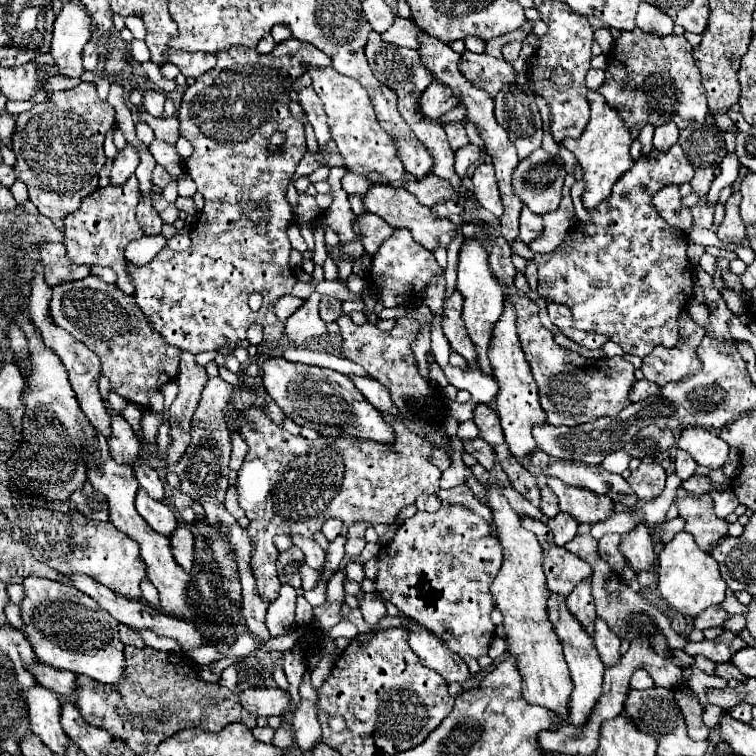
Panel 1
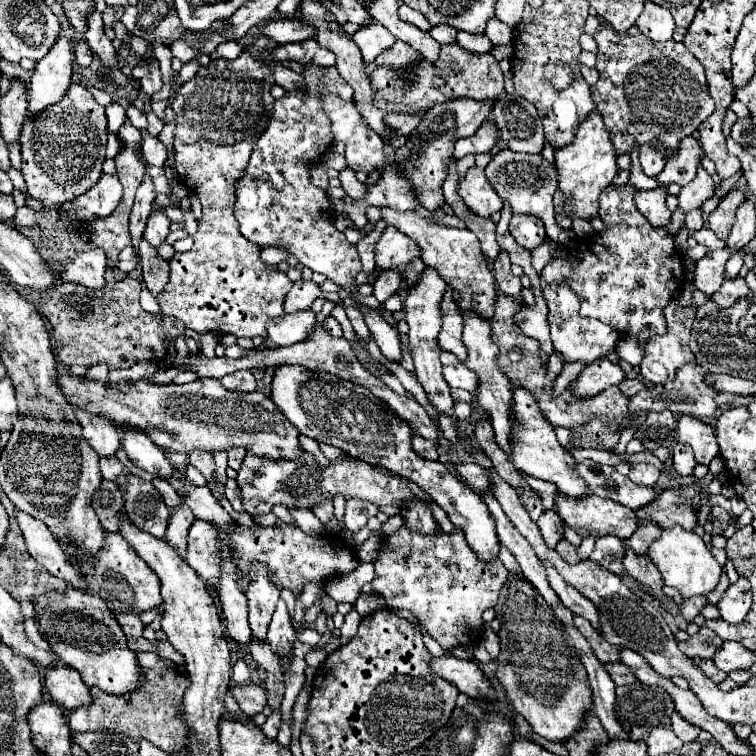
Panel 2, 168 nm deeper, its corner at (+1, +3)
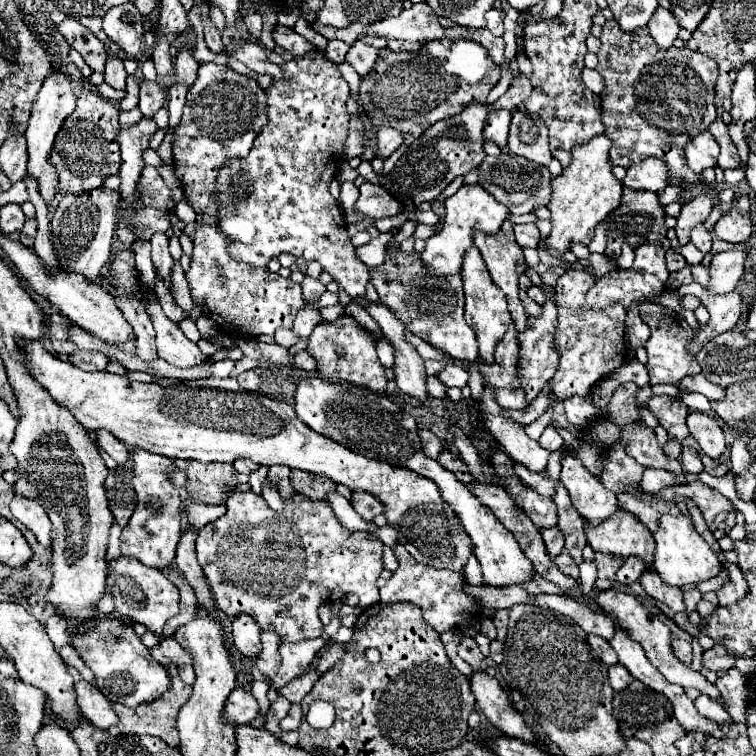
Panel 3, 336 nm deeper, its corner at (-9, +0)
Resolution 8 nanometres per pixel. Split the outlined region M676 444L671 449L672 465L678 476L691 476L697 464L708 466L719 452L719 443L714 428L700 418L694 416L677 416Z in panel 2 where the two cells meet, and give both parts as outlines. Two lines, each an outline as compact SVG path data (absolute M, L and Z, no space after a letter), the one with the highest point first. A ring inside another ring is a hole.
M677 416L676 441L689 445L697 463L705 466L708 466L711 460L720 454L714 428L694 416Z
M676 442L671 449L672 465L678 476L691 476L697 466L693 450L687 444L680 444Z

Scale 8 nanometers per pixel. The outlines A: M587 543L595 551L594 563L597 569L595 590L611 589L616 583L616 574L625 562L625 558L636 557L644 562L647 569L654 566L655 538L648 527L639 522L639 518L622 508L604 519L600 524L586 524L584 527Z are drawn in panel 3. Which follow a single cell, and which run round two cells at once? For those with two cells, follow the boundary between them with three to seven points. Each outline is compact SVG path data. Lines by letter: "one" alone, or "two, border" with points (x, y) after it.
A: two, border (596, 552), (611, 553), (624, 558)

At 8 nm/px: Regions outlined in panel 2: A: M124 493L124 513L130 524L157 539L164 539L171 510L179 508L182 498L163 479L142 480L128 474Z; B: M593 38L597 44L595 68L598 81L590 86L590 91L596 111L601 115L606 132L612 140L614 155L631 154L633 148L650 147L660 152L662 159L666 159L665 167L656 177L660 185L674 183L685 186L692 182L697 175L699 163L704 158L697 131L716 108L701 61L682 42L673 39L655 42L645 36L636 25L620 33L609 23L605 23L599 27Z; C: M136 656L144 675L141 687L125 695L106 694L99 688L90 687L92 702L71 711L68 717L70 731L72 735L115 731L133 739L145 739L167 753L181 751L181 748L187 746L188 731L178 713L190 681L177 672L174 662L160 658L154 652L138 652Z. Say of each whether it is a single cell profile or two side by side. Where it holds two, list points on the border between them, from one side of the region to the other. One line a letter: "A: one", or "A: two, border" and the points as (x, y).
A: two, border (152, 481), (152, 485), (170, 510)
B: two, border (696, 134), (687, 135), (679, 143), (676, 154), (666, 159)
C: one

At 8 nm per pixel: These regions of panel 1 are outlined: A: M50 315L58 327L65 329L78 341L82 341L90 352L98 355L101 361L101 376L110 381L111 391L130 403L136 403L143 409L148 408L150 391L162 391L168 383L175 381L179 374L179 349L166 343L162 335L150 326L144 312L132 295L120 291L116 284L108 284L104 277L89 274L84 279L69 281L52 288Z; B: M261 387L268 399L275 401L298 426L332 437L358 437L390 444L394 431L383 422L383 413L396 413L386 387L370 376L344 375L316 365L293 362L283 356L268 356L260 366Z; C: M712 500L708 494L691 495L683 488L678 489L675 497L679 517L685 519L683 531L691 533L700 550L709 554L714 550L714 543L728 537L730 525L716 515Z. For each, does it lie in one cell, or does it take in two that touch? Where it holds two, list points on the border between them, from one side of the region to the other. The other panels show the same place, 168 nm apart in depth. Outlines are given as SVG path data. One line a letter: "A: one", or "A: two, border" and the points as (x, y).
A: one
B: two, border (347, 375), (361, 394), (382, 413)
C: one

